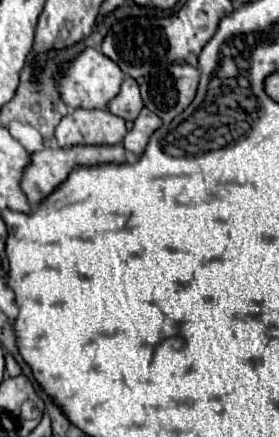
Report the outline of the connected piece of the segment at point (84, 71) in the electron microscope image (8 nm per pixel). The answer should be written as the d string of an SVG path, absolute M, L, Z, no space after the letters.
M86 49L78 59L74 59L66 67L66 77L60 81L58 89L70 109L106 109L108 103L120 93L122 83L124 73L112 59L108 59L102 51Z

